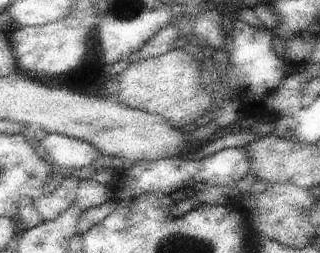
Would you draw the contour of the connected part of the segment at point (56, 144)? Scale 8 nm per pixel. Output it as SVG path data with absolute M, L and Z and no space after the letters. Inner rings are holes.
M58 132L43 134L41 141L41 148L49 154L54 167L62 170L84 168L103 155L93 144Z

